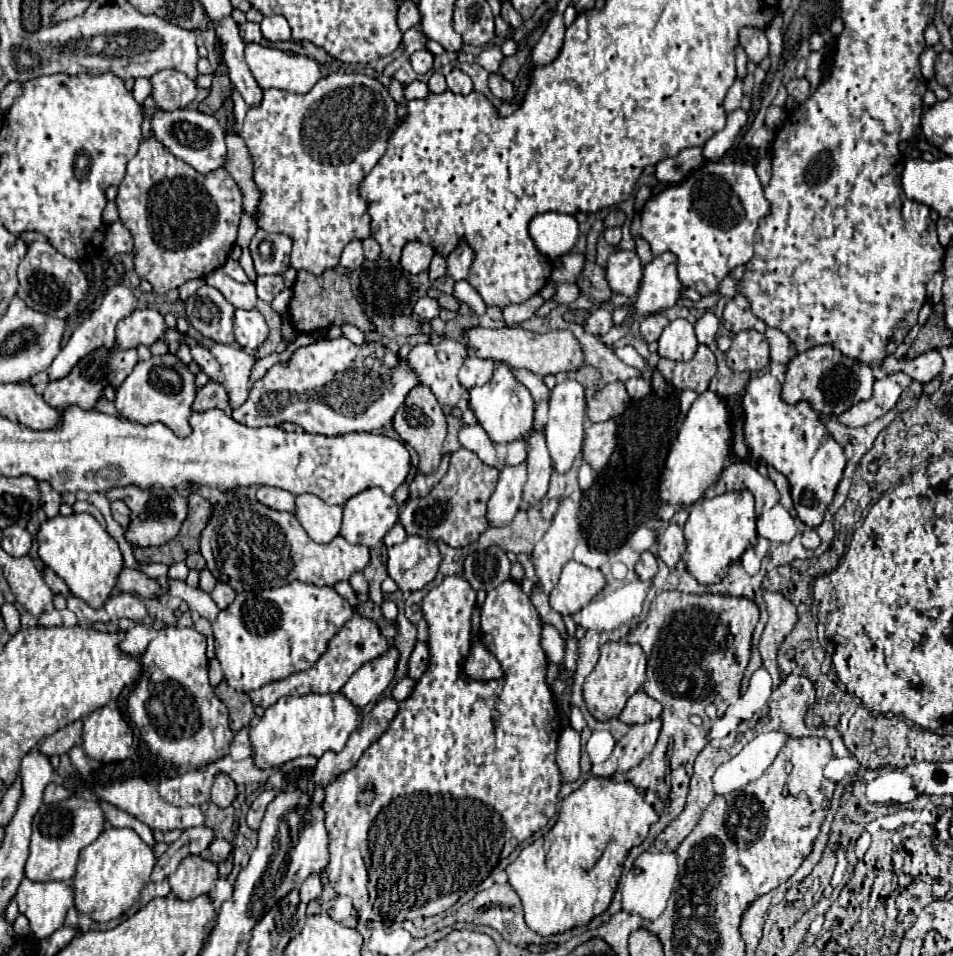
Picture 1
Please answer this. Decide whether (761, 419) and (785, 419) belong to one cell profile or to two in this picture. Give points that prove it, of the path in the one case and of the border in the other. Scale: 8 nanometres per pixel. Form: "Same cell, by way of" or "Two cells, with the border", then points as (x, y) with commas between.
Same cell, by way of (773, 418)

